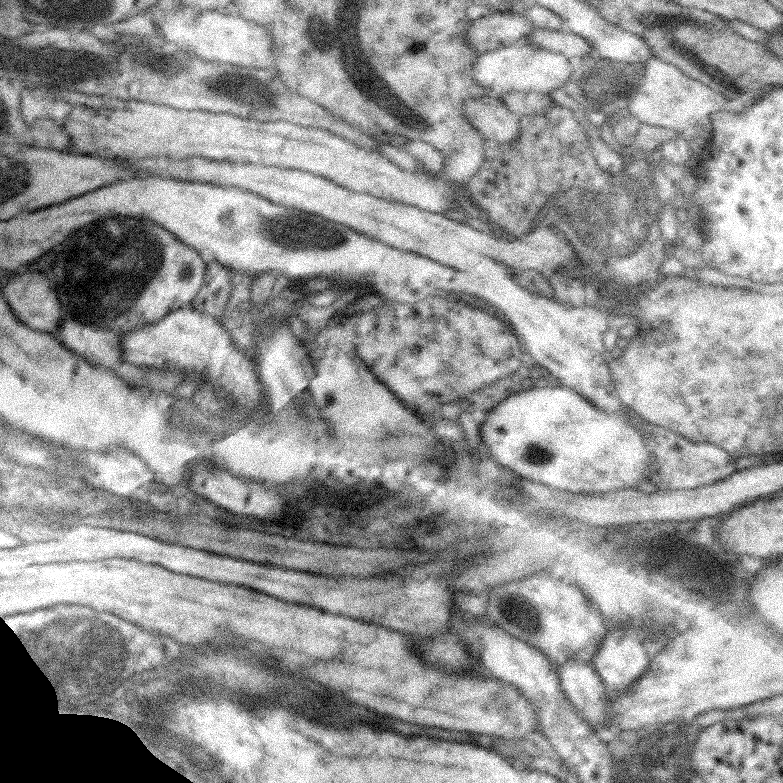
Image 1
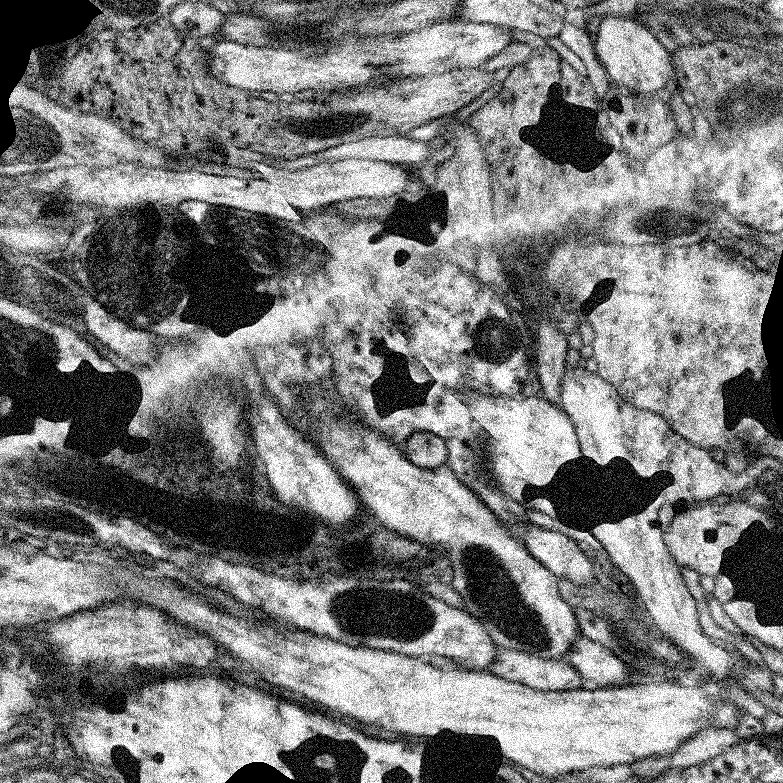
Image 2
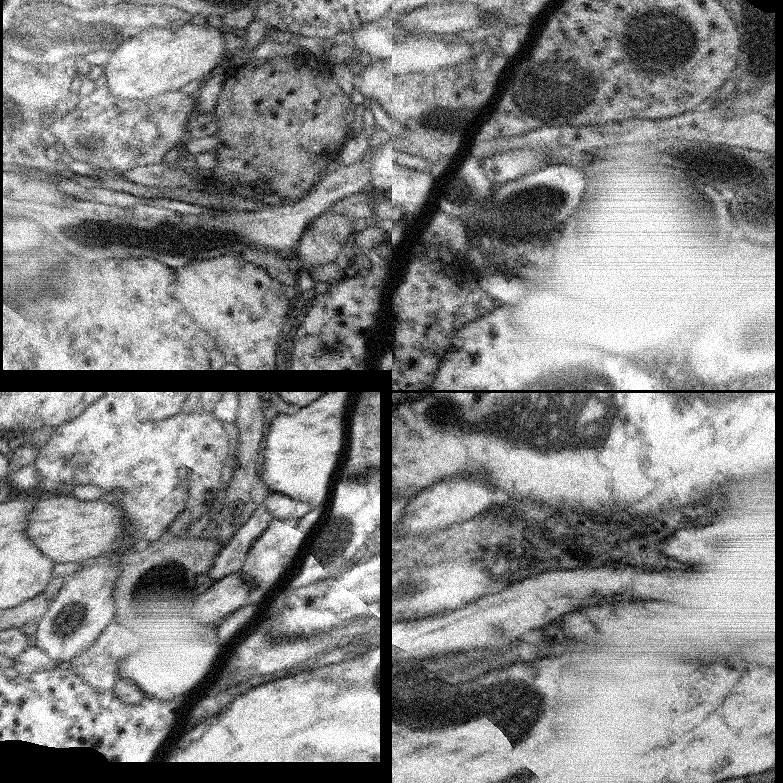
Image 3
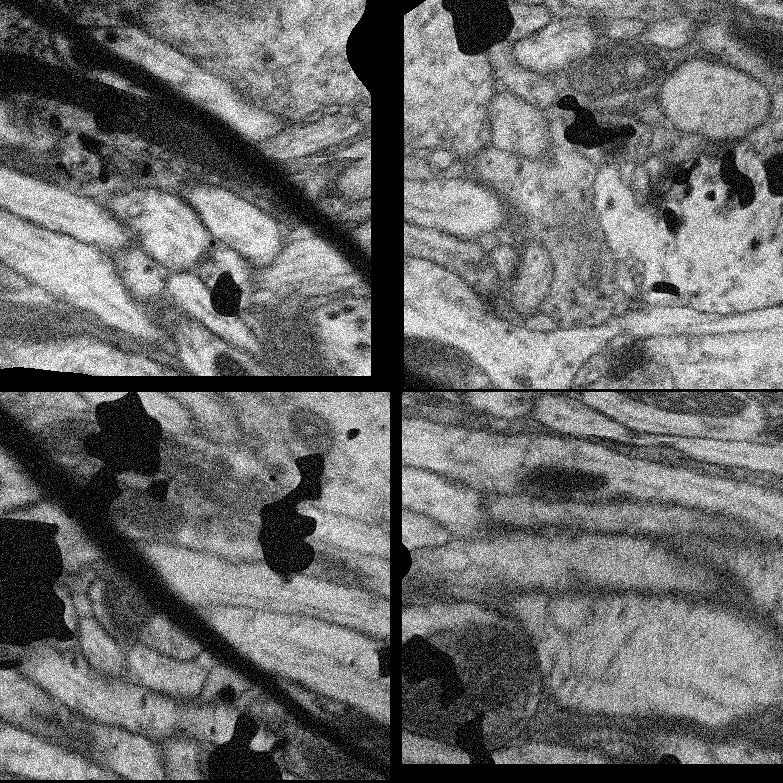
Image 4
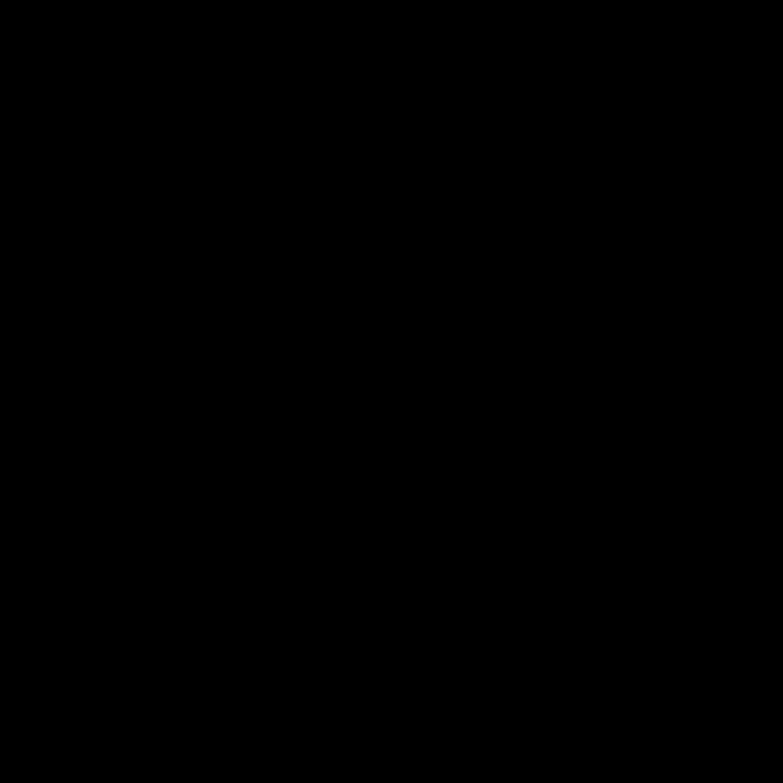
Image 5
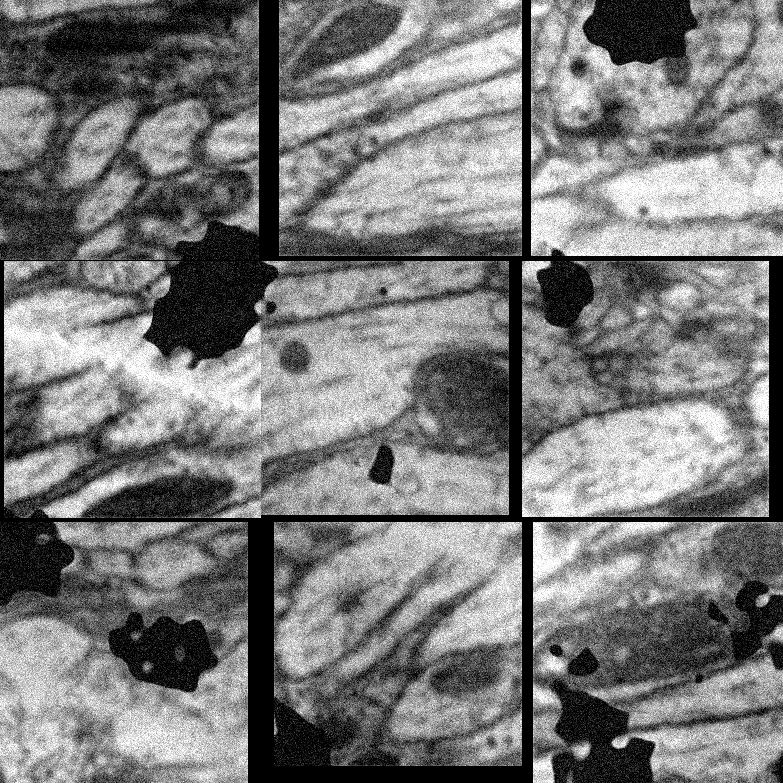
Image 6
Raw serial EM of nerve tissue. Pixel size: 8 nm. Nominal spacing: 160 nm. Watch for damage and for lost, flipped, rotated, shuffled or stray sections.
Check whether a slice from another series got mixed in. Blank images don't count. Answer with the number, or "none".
none

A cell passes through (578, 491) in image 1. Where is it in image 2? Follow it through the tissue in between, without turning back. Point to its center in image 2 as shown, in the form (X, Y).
(537, 445)

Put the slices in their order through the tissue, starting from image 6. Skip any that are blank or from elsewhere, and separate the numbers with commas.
6, 4, 1, 2, 3

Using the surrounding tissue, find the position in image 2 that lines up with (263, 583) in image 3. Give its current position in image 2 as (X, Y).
(537, 627)

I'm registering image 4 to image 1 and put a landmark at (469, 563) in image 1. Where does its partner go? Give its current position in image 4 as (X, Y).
(50, 160)

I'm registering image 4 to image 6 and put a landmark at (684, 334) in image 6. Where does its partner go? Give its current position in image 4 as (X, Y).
(581, 351)

